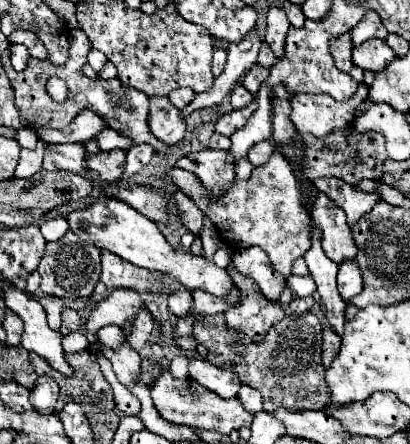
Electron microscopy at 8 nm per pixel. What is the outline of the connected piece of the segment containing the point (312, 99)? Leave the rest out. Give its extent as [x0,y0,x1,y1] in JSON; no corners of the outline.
[291,83,368,137]

